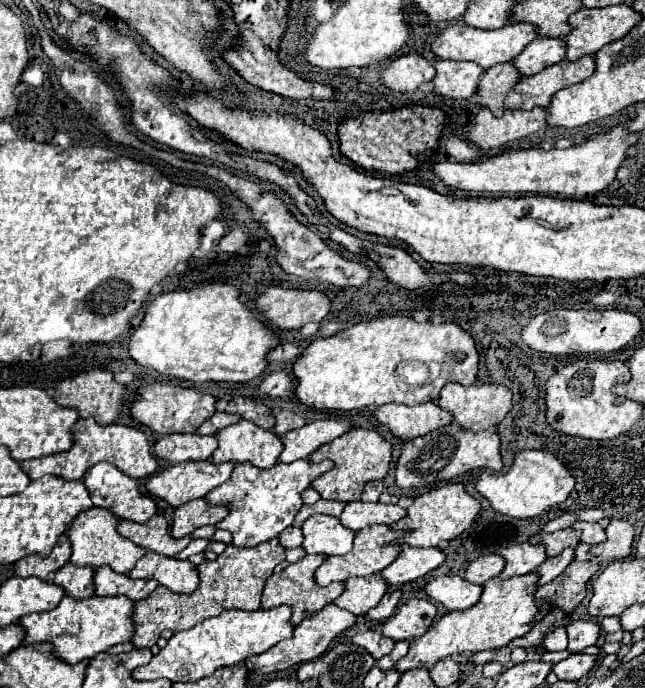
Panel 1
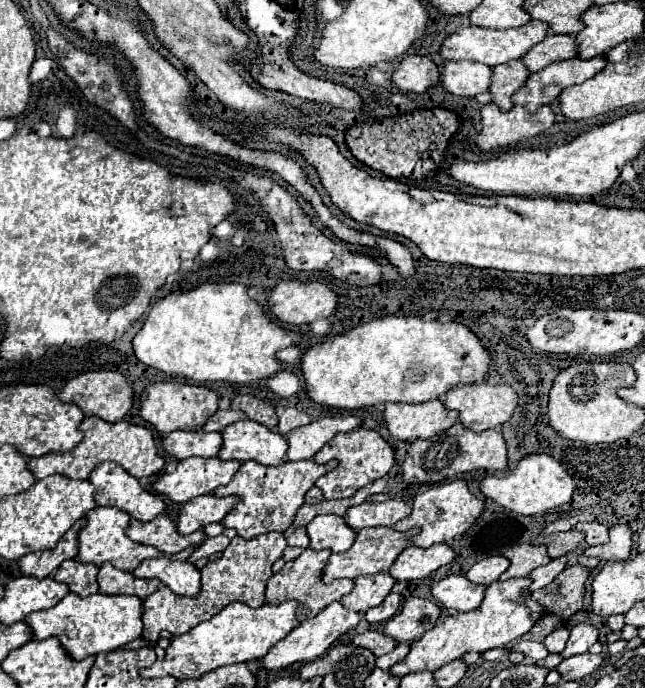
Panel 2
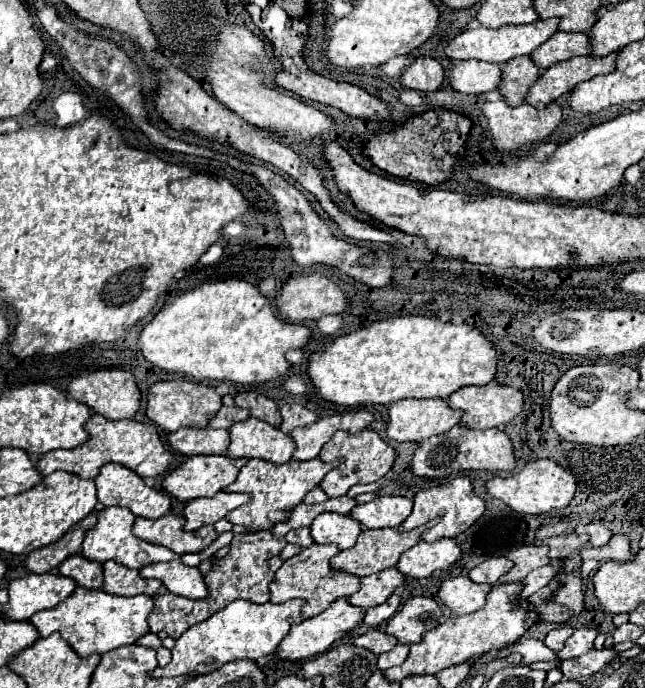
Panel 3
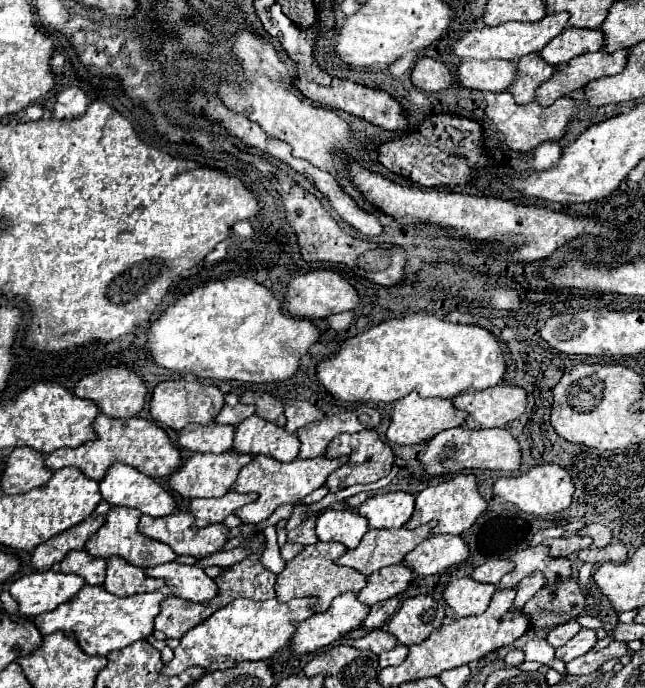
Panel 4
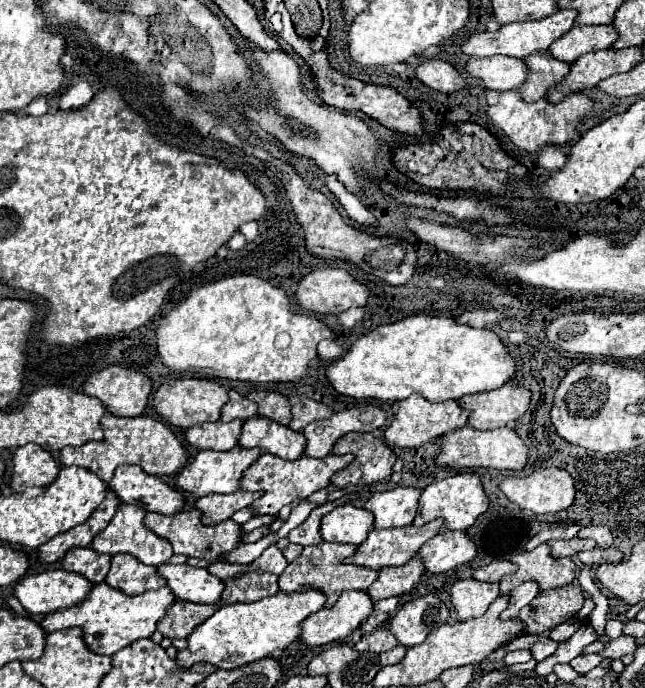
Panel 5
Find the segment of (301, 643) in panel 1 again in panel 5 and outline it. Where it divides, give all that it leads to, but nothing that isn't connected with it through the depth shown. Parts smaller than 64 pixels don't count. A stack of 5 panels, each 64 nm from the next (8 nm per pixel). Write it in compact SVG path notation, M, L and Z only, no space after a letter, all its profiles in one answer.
M360 590L342 592L332 608L322 608L304 620L304 624L300 626L302 628L300 642L314 648L346 638L370 616L370 612L372 602L364 592Z

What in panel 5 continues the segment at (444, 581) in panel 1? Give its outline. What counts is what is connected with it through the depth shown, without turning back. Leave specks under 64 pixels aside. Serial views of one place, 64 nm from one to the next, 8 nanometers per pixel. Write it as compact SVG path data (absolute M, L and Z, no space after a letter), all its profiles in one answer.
M474 578L458 580L450 588L450 602L460 620L482 616L498 596L500 590L496 582L476 582Z

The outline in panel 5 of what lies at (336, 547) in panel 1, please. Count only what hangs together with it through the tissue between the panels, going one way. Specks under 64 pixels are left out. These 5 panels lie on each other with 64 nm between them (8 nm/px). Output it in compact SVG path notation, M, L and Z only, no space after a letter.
M352 504L336 506L322 518L320 534L326 542L340 544L362 544L368 536L368 528L372 528L372 514L364 508L356 508Z

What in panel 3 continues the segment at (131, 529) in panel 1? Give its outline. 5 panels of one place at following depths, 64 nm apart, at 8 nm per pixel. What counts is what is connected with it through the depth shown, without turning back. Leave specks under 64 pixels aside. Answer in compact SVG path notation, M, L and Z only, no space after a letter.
M166 514L156 520L136 518L132 526L132 534L144 542L160 544L164 548L170 548L176 554L188 554L188 552L200 552L208 548L214 538L218 536L212 526L198 528L196 532L184 532L184 518Z

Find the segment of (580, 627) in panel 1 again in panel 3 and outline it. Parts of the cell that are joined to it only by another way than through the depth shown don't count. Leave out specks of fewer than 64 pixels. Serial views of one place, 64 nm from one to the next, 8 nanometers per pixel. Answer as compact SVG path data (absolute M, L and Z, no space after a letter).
M578 628L574 630L574 634L566 640L566 646L558 652L560 660L570 660L576 656L582 656L586 652L592 650L594 646L594 638L598 636L596 628Z

